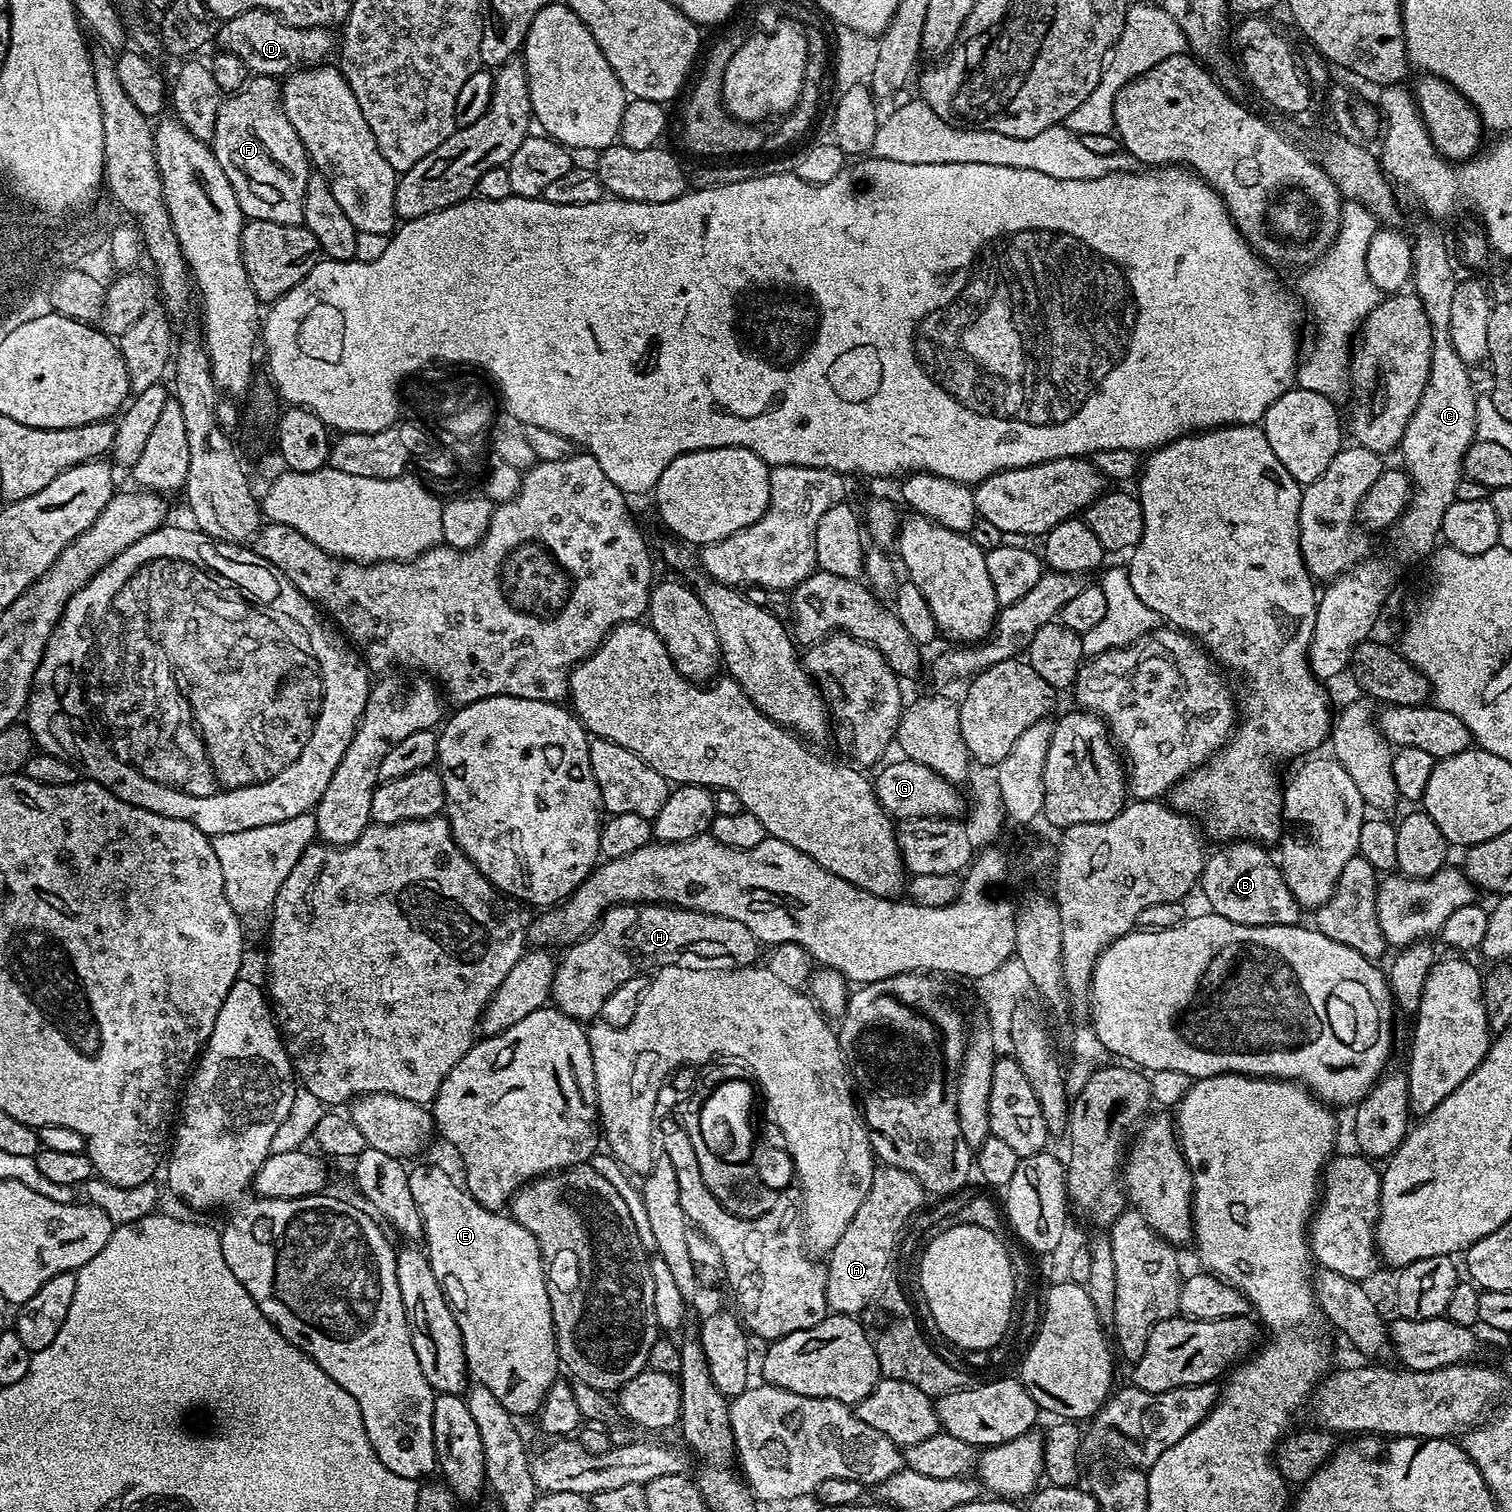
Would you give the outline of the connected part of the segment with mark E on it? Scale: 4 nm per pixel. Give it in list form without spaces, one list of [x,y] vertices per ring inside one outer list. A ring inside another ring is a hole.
[[[436,1164],[413,1167],[408,1173],[408,1181],[410,1194],[414,1194],[414,1202],[418,1202],[422,1214],[422,1240],[428,1243],[426,1255],[434,1270],[434,1278],[438,1278],[456,1315],[471,1379],[486,1386],[513,1417],[538,1413],[547,1392],[558,1379],[556,1371],[561,1371],[562,1365],[556,1349],[556,1327],[550,1310],[546,1265],[540,1257],[536,1235],[517,1224],[511,1215],[484,1208],[459,1183],[456,1185],[452,1181],[446,1169]]]

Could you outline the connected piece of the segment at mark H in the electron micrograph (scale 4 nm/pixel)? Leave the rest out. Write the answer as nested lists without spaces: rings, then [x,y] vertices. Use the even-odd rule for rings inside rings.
[[[615,904],[613,908],[605,910],[587,936],[571,945],[564,957],[559,957],[550,1000],[572,1020],[592,1022],[599,1017],[596,1015],[603,1010],[604,1003],[623,984],[630,983],[643,972],[651,973],[671,964],[694,970],[747,968],[757,963],[756,948],[756,936],[750,934],[742,922],[734,922],[730,918],[695,912],[689,908],[673,908],[671,904]]]

